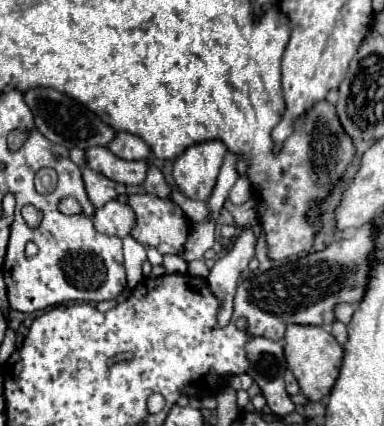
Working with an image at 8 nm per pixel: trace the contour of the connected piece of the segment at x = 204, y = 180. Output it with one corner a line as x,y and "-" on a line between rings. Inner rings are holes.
219,139
191,145
173,163
173,179
177,187
189,199
207,201
213,191
213,183
217,181
221,159
225,159
225,151
227,147

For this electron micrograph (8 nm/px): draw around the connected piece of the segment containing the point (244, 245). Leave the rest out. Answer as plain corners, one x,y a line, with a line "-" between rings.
243,227
241,233
237,235
233,247
229,249
229,253
219,257
215,261
215,265
209,269
207,283
209,283
211,291
217,295
217,299
221,301
219,317
217,317
219,327
225,327
231,319
237,279
239,279
241,271
249,265
251,257
255,255
255,243
257,243
255,233
249,227

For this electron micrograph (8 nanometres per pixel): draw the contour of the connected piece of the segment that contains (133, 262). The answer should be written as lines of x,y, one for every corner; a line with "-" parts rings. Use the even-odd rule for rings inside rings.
127,235
127,237
123,239
123,253
125,253
127,283
129,283
129,287
133,289
133,287
143,279
143,275
141,275
141,265
143,265
143,261
147,259
145,247
143,247
139,241
135,241
131,235

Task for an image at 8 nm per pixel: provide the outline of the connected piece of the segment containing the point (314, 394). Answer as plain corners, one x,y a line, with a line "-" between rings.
289,325
287,333
285,333
285,359
297,379
303,395
309,401
323,401
331,393
331,389
339,377
343,347
323,327

